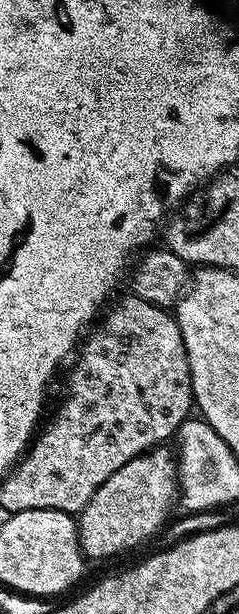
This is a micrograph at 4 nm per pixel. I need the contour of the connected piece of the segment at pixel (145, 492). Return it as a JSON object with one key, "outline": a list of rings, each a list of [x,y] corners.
{"outline":[[[165,445],[154,447],[153,450],[146,451],[144,455],[127,461],[127,465],[119,469],[119,473],[107,477],[107,481],[99,485],[95,497],[91,497],[91,501],[87,501],[87,505],[79,512],[77,536],[86,560],[109,559],[120,551],[129,551],[132,547],[147,542],[168,521],[169,510],[172,509],[173,503],[175,507],[179,499],[179,484],[177,482],[177,456],[170,448],[169,451],[167,448],[168,446]]]}

